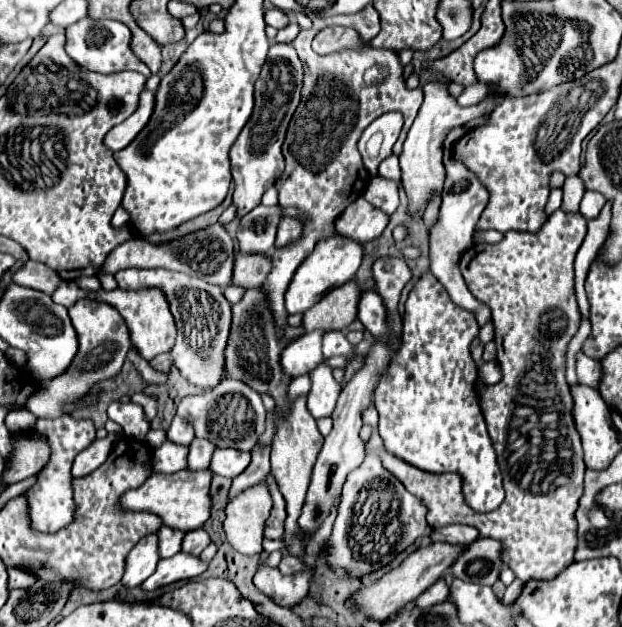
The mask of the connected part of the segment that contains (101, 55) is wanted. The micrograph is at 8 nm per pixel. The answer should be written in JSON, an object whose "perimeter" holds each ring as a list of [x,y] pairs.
{"perimeter":[[[85,17],[67,27],[67,53],[73,61],[95,73],[119,73],[119,71],[139,71],[145,77],[151,75],[147,65],[131,51],[131,31],[127,25],[113,19],[91,19]]]}

